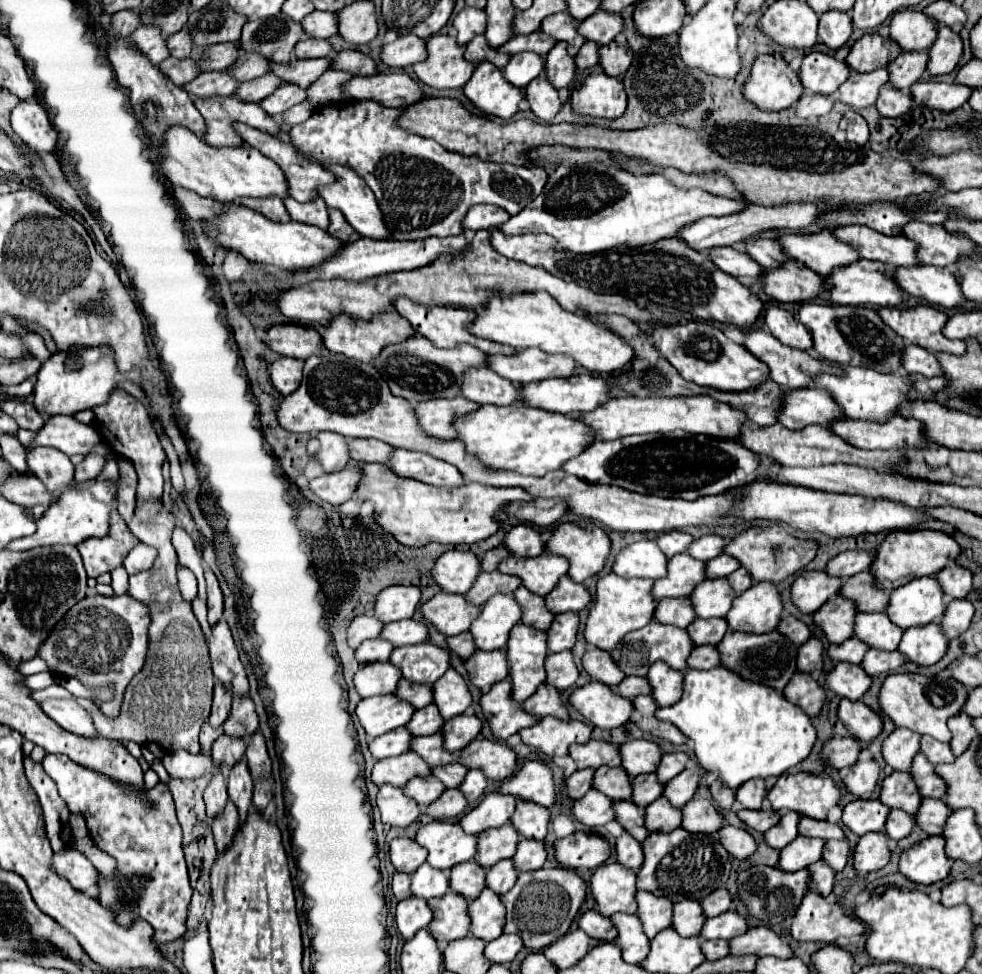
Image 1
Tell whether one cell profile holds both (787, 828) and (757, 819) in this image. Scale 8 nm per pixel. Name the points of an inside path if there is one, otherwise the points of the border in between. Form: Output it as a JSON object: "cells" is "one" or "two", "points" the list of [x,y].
{"cells":"two","points":[[764,833],[767,833],[771,828],[773,828],[773,826],[776,826],[779,823],[779,820],[781,820],[782,818],[782,813]]}

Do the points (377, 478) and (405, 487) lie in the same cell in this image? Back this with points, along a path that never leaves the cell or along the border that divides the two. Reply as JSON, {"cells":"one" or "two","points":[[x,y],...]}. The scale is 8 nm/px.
{"cells":"one","points":[[391,479]]}

